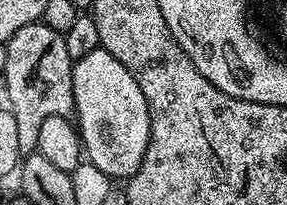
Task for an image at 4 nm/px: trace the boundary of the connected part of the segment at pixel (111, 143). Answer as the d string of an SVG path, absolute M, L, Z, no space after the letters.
M105 49L91 51L91 55L83 55L83 59L73 62L73 94L75 95L75 124L81 134L84 156L105 177L132 177L143 163L143 155L149 146L151 135L151 119L147 99L143 99L143 91L139 91L139 83L135 83L135 75L115 59Z

